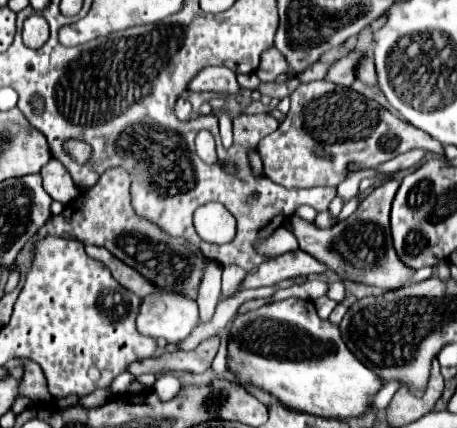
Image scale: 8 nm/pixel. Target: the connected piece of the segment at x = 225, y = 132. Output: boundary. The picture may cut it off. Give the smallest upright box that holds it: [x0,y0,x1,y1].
[217,113,233,149]

